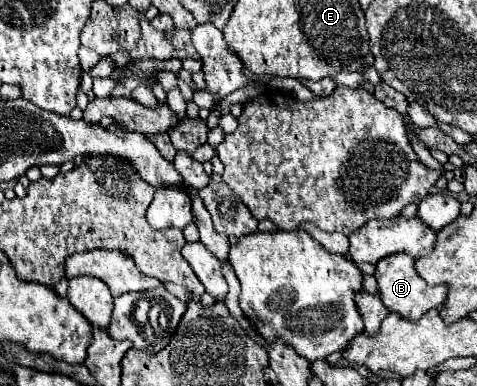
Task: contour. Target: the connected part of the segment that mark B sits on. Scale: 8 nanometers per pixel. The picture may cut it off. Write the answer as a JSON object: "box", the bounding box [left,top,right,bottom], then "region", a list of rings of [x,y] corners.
{"box":[375,254,447,320],"region":[[[393,254],[387,258],[381,258],[377,262],[377,272],[375,278],[379,280],[379,290],[381,290],[381,300],[383,304],[391,310],[401,314],[403,318],[409,320],[419,320],[427,310],[439,306],[445,302],[447,286],[429,286],[415,270],[415,260],[409,258],[409,254]]]}

